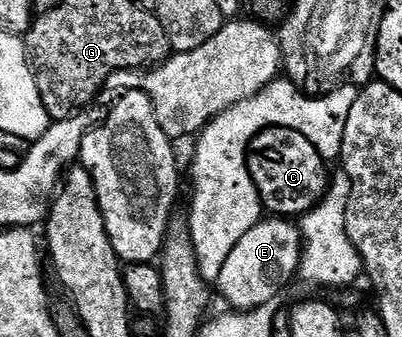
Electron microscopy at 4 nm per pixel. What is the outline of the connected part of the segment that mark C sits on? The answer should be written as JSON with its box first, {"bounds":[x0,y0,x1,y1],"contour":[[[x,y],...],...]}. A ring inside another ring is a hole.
{"bounds":[244,126,327,216],"contour":[[[282,126],[261,131],[250,140],[244,157],[253,181],[257,183],[262,207],[273,216],[300,216],[314,210],[325,195],[327,162],[319,156],[315,144],[311,144],[307,136],[297,138],[299,132],[285,134],[285,131],[287,128]],[[257,142],[261,142],[261,146],[257,146]]]}

